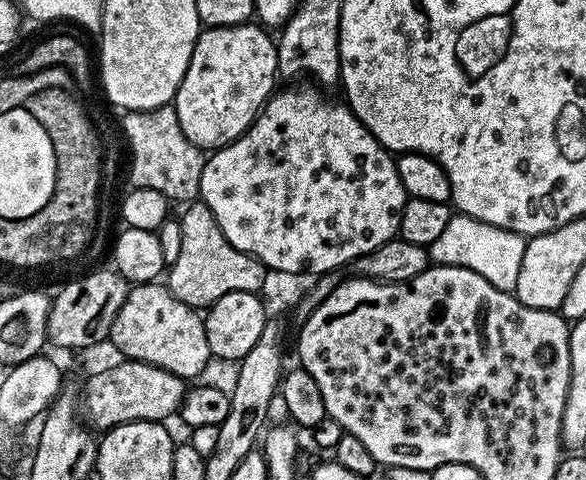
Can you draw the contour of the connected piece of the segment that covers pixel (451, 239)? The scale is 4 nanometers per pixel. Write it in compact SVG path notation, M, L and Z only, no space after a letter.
M456 214L450 218L436 242L429 245L429 249L431 261L435 265L456 265L470 269L487 278L497 289L511 293L515 288L520 262L523 261L526 240L518 232L506 231L472 219L471 216Z

